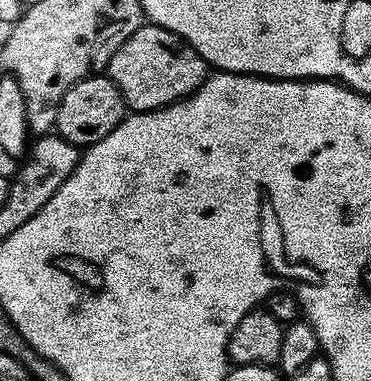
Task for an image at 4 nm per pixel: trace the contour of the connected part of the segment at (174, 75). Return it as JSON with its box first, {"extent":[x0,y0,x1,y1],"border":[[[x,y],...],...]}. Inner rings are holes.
{"extent":[106,24,210,111],"border":[[[142,24],[116,49],[106,67],[125,103],[133,111],[161,110],[171,102],[179,102],[200,89],[208,77],[210,67],[193,46],[183,42],[178,35],[155,24]]]}

